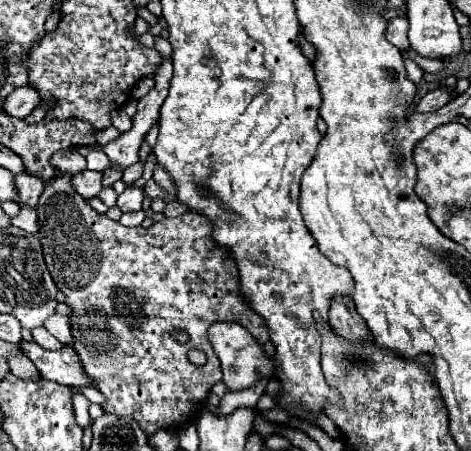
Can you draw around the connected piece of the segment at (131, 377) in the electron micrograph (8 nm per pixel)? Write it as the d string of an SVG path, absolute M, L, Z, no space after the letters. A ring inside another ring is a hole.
M58 175L56 179L52 179L44 193L40 195L40 205L38 205L38 223L40 223L40 231L38 231L38 239L42 243L42 251L44 251L44 259L46 259L46 265L48 265L48 271L52 273L52 279L56 283L56 287L64 293L64 303L70 305L72 309L72 317L70 317L70 327L72 327L72 337L74 337L74 349L80 357L80 363L84 365L84 373L88 373L88 377L92 377L92 381L96 383L98 391L106 397L102 409L104 413L112 413L112 415L130 415L146 435L154 435L156 431L160 429L166 429L170 431L178 431L180 427L184 427L186 423L192 423L198 415L200 415L200 409L206 399L208 399L208 393L212 389L214 383L218 383L222 379L222 371L220 371L220 361L208 341L208 327L216 321L234 321L234 323L240 323L244 325L252 337L256 339L256 343L264 345L268 341L268 327L264 327L264 321L262 317L258 317L248 305L246 301L242 299L240 291L238 291L238 269L232 261L232 257L224 251L224 249L218 249L214 243L212 243L212 223L206 219L206 217L200 217L196 213L184 213L180 217L174 217L174 219L162 219L160 223L154 223L150 229L144 229L144 227L136 227L136 229L130 229L130 227L122 227L120 223L108 219L106 215L100 215L96 213L90 203L86 199L82 199L74 189L72 189L72 183L70 183L70 177L62 177ZM176 331L182 331L188 335L188 343L186 345L180 345L176 339L174 339L174 333ZM190 349L204 349L206 355L208 355L208 363L204 367L196 367L188 361L188 351Z

